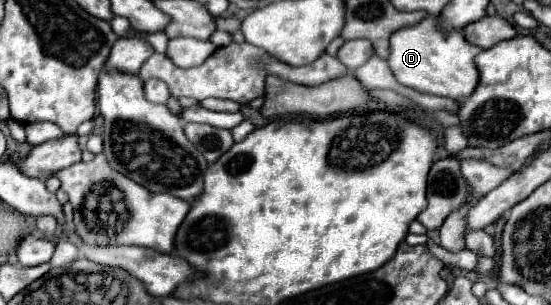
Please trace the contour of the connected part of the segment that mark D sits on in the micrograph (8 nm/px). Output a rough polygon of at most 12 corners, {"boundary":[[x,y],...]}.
{"boundary":[[435,17],[391,35],[395,79],[463,101],[477,87],[477,45]]}

